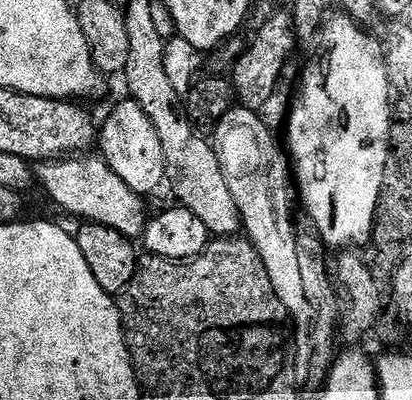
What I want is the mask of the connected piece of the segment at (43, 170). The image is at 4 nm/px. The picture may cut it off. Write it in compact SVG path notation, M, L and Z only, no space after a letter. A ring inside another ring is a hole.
M70 155L49 163L42 163L36 169L36 181L60 208L83 222L107 225L120 231L126 237L138 239L143 236L148 212L142 206L143 198L131 191L118 175L108 168L98 155Z

